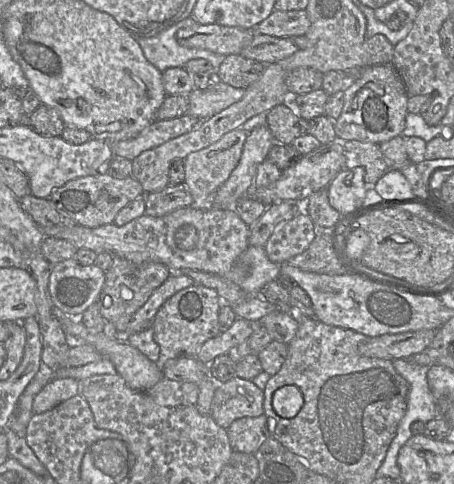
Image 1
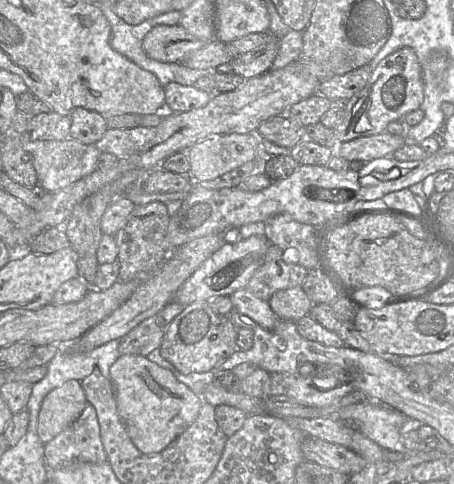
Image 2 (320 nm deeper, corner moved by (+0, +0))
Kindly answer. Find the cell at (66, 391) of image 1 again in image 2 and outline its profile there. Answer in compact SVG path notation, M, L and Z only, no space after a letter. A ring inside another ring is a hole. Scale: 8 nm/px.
M69 380L51 390L43 399L38 414L37 431L46 444L74 423L87 405L80 381Z

